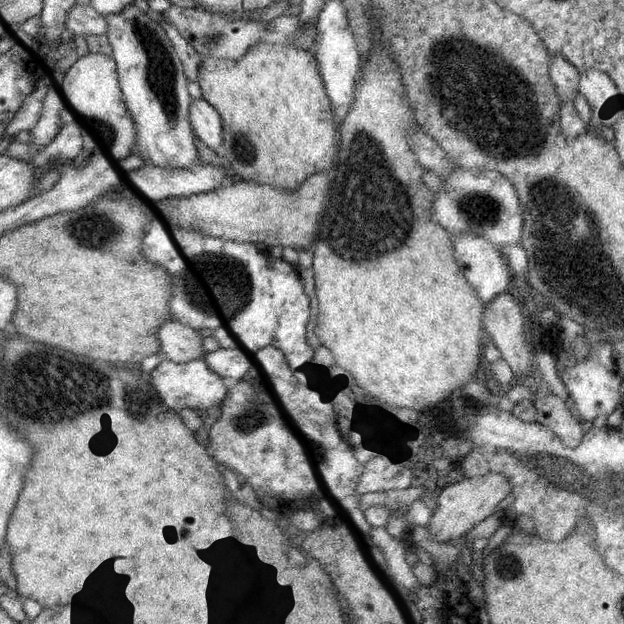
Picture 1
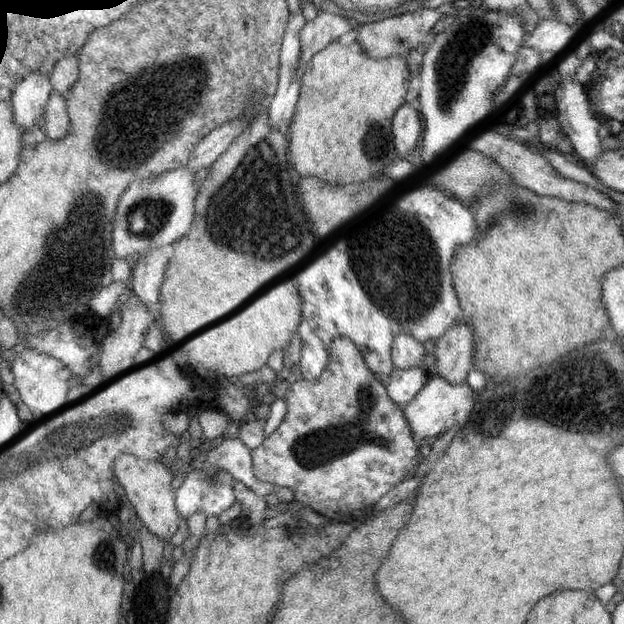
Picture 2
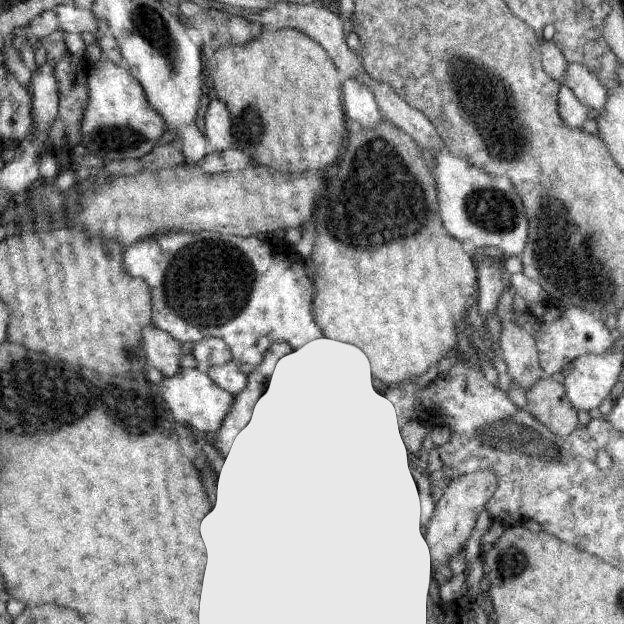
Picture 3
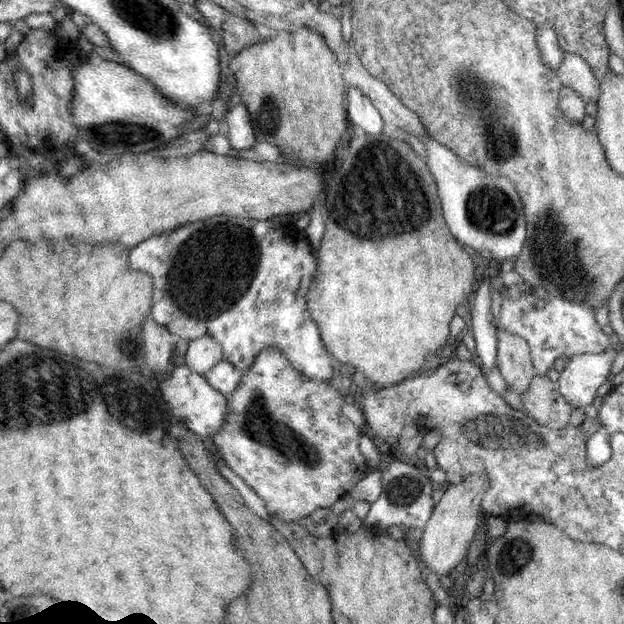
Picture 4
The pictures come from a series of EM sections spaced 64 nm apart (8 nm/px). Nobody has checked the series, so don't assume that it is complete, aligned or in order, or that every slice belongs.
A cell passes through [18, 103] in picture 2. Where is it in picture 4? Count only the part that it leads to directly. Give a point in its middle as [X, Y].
[574, 72]

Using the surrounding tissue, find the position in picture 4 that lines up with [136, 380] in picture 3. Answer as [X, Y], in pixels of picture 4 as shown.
[138, 378]

